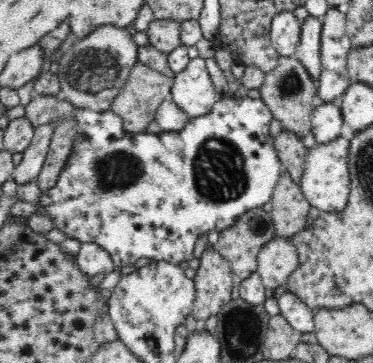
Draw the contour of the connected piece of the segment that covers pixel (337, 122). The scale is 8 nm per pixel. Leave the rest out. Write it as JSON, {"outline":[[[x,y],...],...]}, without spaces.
{"outline":[[[338,102],[325,103],[314,108],[312,112],[312,128],[317,144],[335,141],[341,135],[344,119]]]}

